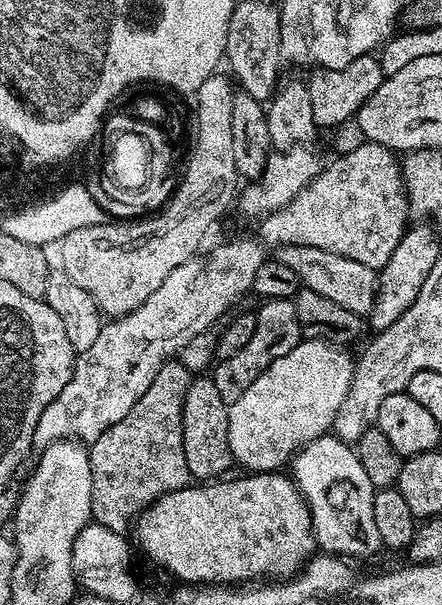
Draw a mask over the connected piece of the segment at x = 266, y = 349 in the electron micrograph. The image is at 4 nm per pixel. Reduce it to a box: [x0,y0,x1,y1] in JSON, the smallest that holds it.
[210,298,302,406]

